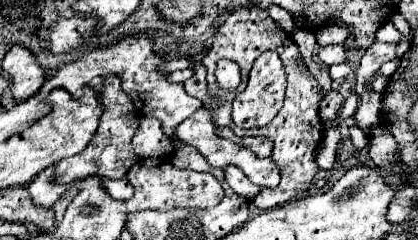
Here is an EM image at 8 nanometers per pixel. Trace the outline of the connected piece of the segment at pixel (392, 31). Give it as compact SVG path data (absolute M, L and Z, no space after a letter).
M385 23L385 27L381 27L377 31L376 40L385 43L399 43L401 41L401 33L391 23Z

